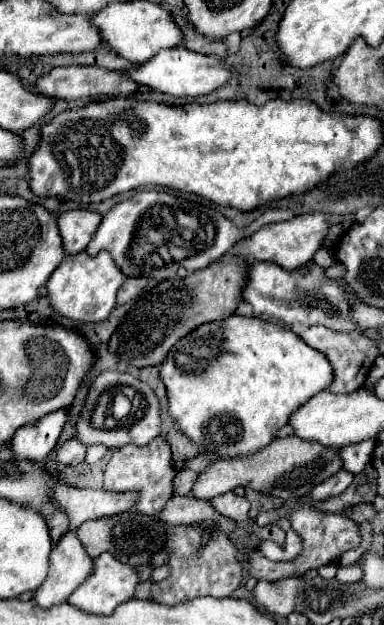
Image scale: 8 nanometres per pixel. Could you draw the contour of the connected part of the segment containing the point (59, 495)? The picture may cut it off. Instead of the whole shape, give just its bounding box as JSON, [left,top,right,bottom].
[56,483,136,529]

